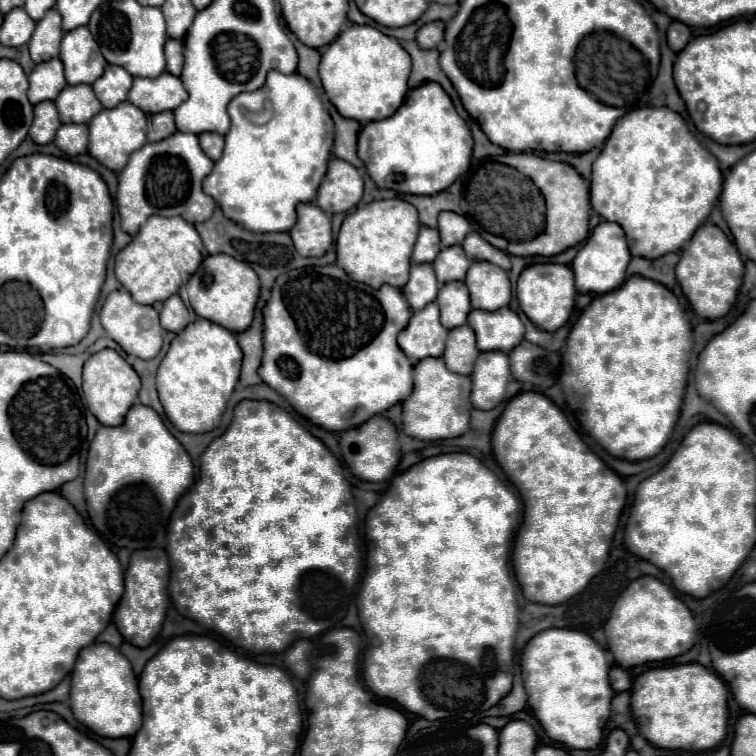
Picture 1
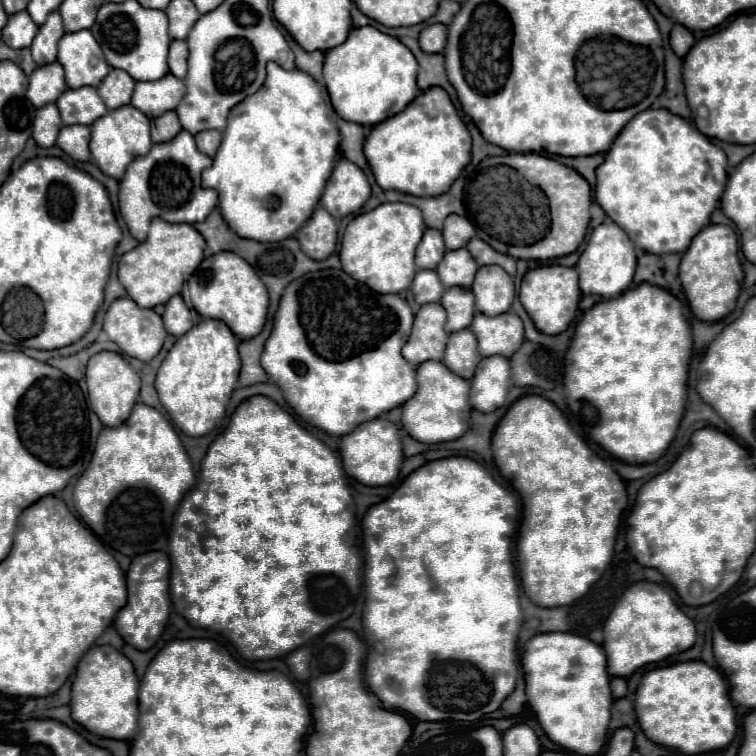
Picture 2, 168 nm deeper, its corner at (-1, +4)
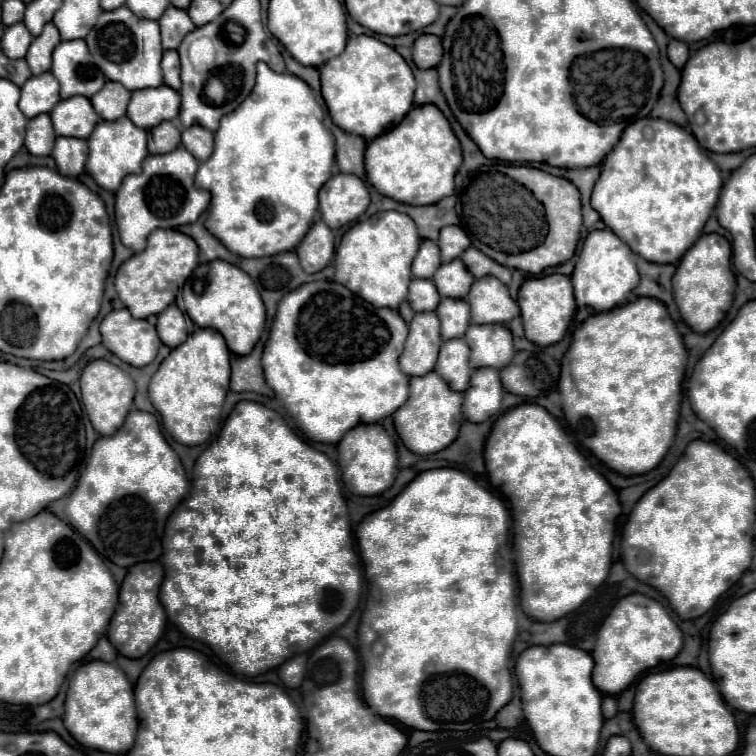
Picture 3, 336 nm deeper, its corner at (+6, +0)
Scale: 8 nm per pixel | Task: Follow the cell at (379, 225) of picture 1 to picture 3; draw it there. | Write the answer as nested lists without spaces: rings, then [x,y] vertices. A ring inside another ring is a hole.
[[[381,211],[353,225],[339,243],[335,253],[335,281],[363,297],[375,307],[397,309],[407,297],[411,281],[411,263],[419,249],[421,237],[415,221],[399,211]]]

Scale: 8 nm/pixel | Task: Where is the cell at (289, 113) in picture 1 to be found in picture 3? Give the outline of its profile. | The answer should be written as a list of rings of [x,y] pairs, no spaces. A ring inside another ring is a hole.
[[[257,63],[257,85],[251,95],[231,113],[223,115],[215,131],[213,155],[199,165],[195,187],[211,193],[209,219],[205,227],[235,255],[267,257],[293,251],[313,223],[319,187],[331,177],[335,161],[335,137],[323,125],[323,109],[317,105],[311,87],[291,73],[275,73]]]

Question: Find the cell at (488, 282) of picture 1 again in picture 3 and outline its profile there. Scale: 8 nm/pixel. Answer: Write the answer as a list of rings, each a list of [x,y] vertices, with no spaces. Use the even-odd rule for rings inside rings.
[[[491,275],[477,279],[471,285],[467,303],[471,305],[471,319],[477,325],[507,323],[515,315],[519,315],[519,307],[511,299],[505,283],[501,283],[499,279],[491,277]]]

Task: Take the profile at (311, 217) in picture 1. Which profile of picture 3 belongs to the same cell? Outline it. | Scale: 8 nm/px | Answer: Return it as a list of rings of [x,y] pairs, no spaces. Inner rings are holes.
[[[315,221],[303,237],[303,241],[299,243],[299,247],[295,249],[303,271],[307,273],[321,271],[333,257],[333,251],[333,233],[323,221]]]

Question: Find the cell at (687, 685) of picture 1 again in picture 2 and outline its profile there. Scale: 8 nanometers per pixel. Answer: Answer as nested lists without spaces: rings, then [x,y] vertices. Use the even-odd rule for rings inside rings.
[[[684,661],[684,663],[674,663],[648,671],[638,685],[634,705],[636,705],[638,723],[646,733],[646,737],[658,745],[674,747],[684,755],[698,755],[698,753],[724,749],[734,739],[738,729],[736,713],[728,697],[728,685],[722,679],[722,675],[714,667],[706,665],[704,661]]]

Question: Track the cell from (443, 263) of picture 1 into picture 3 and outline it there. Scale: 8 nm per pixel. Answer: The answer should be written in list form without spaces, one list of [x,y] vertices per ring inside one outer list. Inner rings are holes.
[[[453,259],[451,263],[443,263],[439,271],[435,271],[433,283],[437,285],[437,291],[441,297],[463,299],[469,293],[473,275],[467,271],[461,259]]]

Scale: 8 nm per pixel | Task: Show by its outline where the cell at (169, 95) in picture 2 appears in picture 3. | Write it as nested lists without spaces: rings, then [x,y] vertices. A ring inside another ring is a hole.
[[[167,85],[137,89],[131,93],[131,103],[127,107],[127,117],[143,129],[153,129],[161,121],[171,121],[179,115],[181,97],[175,89]]]

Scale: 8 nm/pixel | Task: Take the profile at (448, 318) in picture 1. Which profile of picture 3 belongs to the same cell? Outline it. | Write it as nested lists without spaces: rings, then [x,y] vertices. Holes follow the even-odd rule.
[[[441,299],[437,315],[441,321],[443,339],[455,339],[465,335],[465,329],[471,319],[465,299]]]

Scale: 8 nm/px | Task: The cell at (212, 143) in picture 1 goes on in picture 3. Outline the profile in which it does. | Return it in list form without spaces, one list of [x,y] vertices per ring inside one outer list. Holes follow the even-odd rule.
[[[189,127],[181,135],[181,145],[187,147],[197,161],[205,161],[213,151],[213,133],[205,127]]]

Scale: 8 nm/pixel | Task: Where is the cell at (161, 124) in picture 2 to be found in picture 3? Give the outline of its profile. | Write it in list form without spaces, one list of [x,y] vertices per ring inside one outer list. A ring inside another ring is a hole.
[[[171,121],[159,123],[159,127],[153,127],[153,129],[149,131],[149,135],[151,135],[151,141],[153,141],[153,147],[155,147],[153,151],[155,151],[155,153],[173,151],[173,149],[179,147],[179,143],[181,143],[181,139],[179,139],[181,131],[179,131],[177,125],[173,125]]]

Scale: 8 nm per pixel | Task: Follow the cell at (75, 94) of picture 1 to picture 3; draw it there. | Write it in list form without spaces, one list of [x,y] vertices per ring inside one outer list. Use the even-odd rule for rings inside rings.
[[[83,95],[59,101],[55,111],[51,111],[51,119],[57,135],[75,135],[79,139],[87,139],[95,123],[101,121],[99,115],[95,115],[91,101],[83,99]]]

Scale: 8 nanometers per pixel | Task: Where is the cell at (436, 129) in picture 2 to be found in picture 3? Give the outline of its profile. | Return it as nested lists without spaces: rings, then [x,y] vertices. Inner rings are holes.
[[[413,107],[391,131],[367,143],[365,171],[369,183],[385,197],[409,205],[431,205],[453,195],[453,177],[461,165],[461,145],[439,107]]]

